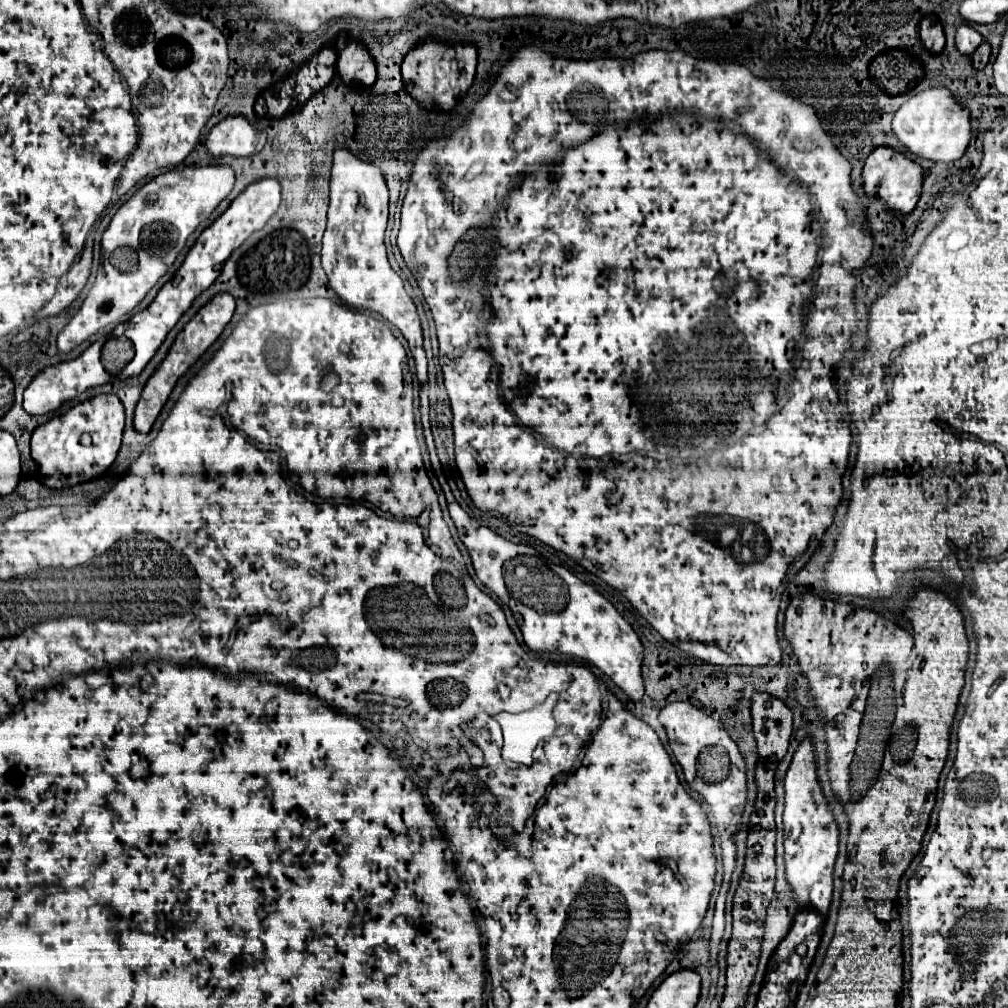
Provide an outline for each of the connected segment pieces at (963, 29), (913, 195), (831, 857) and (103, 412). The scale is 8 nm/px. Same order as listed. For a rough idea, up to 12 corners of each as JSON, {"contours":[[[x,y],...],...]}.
{"contours":[[[969,24],[957,28],[955,44],[961,54],[973,54],[983,36]],[[889,146],[863,168],[867,196],[909,214],[923,168]],[[807,736],[785,776],[797,906],[827,914],[839,826]],[[93,396],[39,424],[41,484],[103,476],[121,448],[123,404]]]}

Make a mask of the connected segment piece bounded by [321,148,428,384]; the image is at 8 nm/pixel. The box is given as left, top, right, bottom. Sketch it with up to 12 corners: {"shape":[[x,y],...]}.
{"shape":[[335,148],[321,250],[331,288],[401,330],[428,379],[419,314],[383,244],[383,172]]}

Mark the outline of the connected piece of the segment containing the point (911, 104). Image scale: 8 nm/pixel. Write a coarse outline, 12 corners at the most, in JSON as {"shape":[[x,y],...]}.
{"shape":[[927,88],[893,118],[909,152],[953,162],[971,114],[949,88]]}

